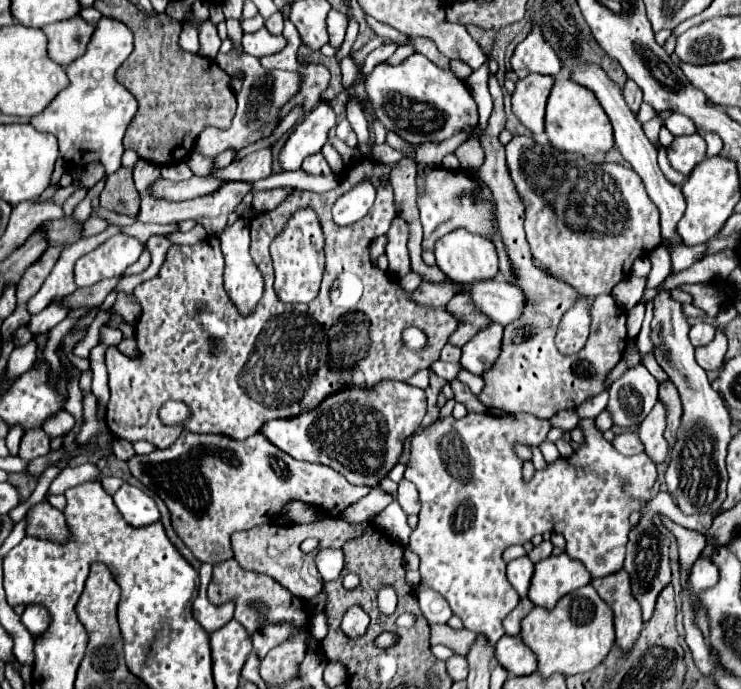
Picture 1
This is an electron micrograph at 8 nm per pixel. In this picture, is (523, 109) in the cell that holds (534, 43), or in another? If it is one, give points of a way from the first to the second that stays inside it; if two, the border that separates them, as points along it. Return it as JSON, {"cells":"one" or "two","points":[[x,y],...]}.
{"cells":"two","points":[[520,79],[526,78],[527,76],[530,76],[534,73],[557,77]]}

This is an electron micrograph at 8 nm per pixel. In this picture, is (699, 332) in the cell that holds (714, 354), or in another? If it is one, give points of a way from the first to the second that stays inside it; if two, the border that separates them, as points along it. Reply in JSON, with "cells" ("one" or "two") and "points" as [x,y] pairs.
{"cells":"two","points":[[696,347],[707,346],[707,344],[710,344],[715,339],[716,331],[718,330],[718,328]]}

